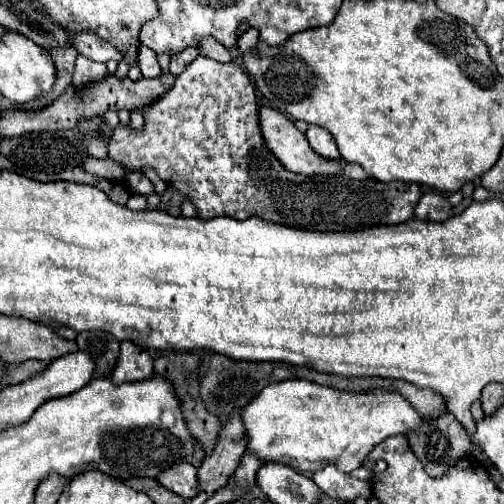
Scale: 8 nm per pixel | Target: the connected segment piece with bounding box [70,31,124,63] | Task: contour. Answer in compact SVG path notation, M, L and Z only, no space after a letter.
M70 31L70 35L72 35L72 45L76 47L76 51L78 51L80 55L88 57L88 59L102 61L102 63L106 63L106 61L110 61L110 59L114 59L114 61L124 59L124 55L122 55L120 51L116 51L116 47L112 47L110 43L98 39L98 37L96 37L94 33L90 33L90 31L78 31L78 33L72 33L72 31Z

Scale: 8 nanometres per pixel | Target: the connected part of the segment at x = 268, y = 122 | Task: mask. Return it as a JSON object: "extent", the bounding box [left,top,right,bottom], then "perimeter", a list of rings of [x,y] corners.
{"extent":[258,107,344,175],"perimeter":[[[260,107],[258,109],[258,119],[260,119],[260,131],[262,131],[262,139],[264,139],[266,147],[276,155],[276,159],[288,171],[298,173],[298,175],[334,175],[334,173],[340,173],[342,171],[344,161],[332,163],[328,159],[320,159],[320,155],[316,155],[312,151],[312,147],[308,145],[306,135],[302,131],[298,131],[296,125],[294,125],[294,121],[290,121],[280,111],[276,111],[272,107]]]}

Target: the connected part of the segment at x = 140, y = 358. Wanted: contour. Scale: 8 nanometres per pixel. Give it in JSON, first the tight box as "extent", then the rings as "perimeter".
{"extent":[110,341,154,385],"perimeter":[[[122,341],[120,345],[120,359],[116,369],[110,375],[110,381],[116,385],[122,383],[134,383],[134,381],[144,381],[154,375],[152,369],[152,357],[148,351],[136,343]]]}

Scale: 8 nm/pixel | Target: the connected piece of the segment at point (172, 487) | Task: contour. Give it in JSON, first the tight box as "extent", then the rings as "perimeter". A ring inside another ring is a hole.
{"extent":[156,463,198,499],"perimeter":[[[176,463],[176,465],[168,467],[166,471],[160,471],[160,475],[156,479],[162,487],[166,487],[168,491],[172,491],[184,499],[192,499],[198,491],[196,467],[192,467],[190,463]]]}

